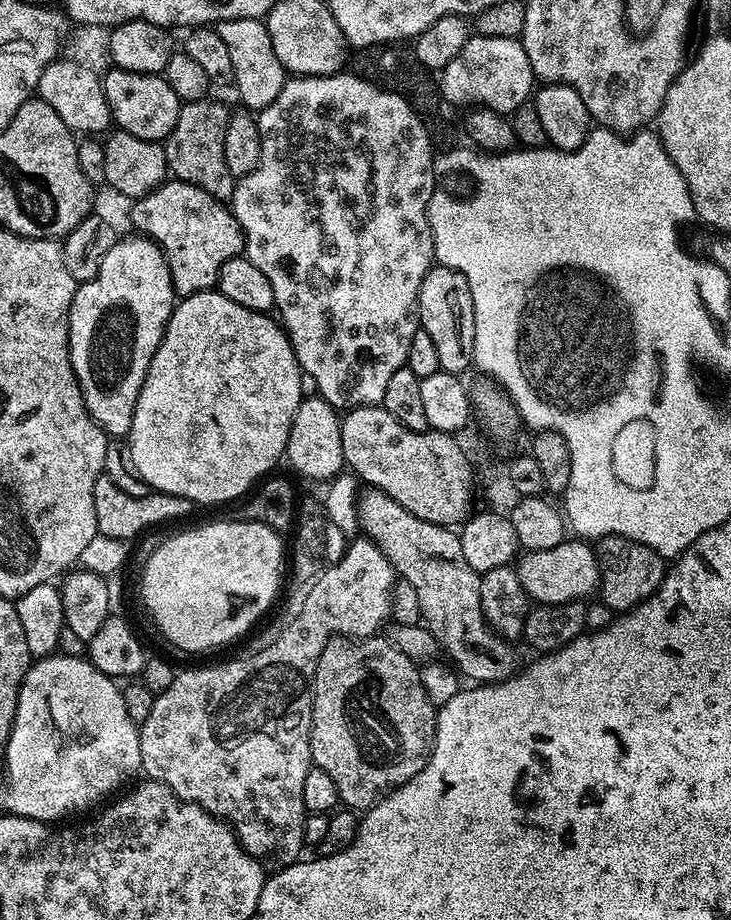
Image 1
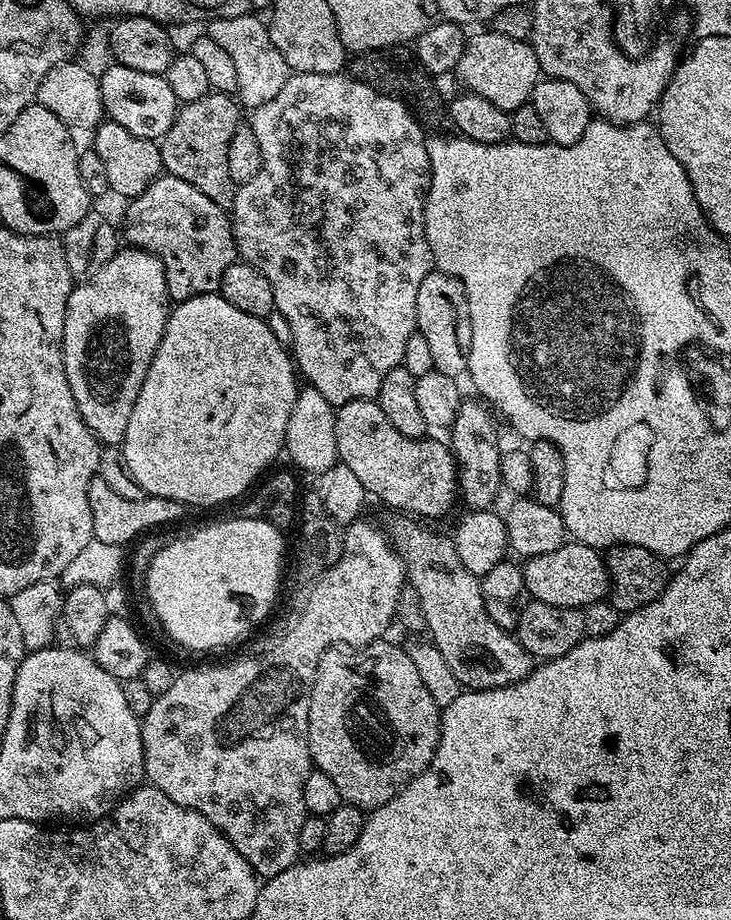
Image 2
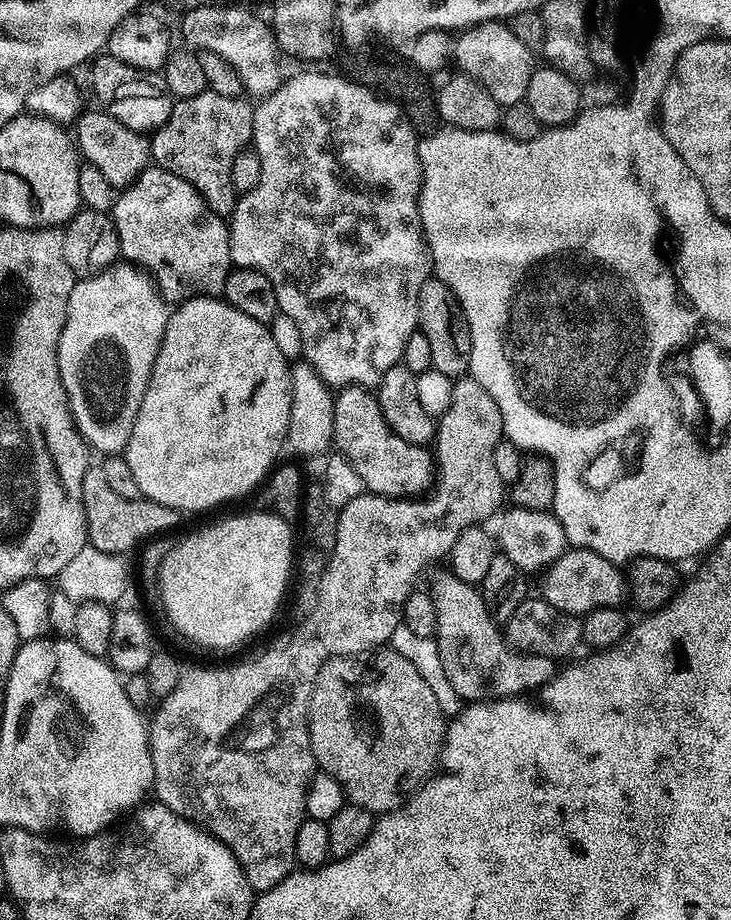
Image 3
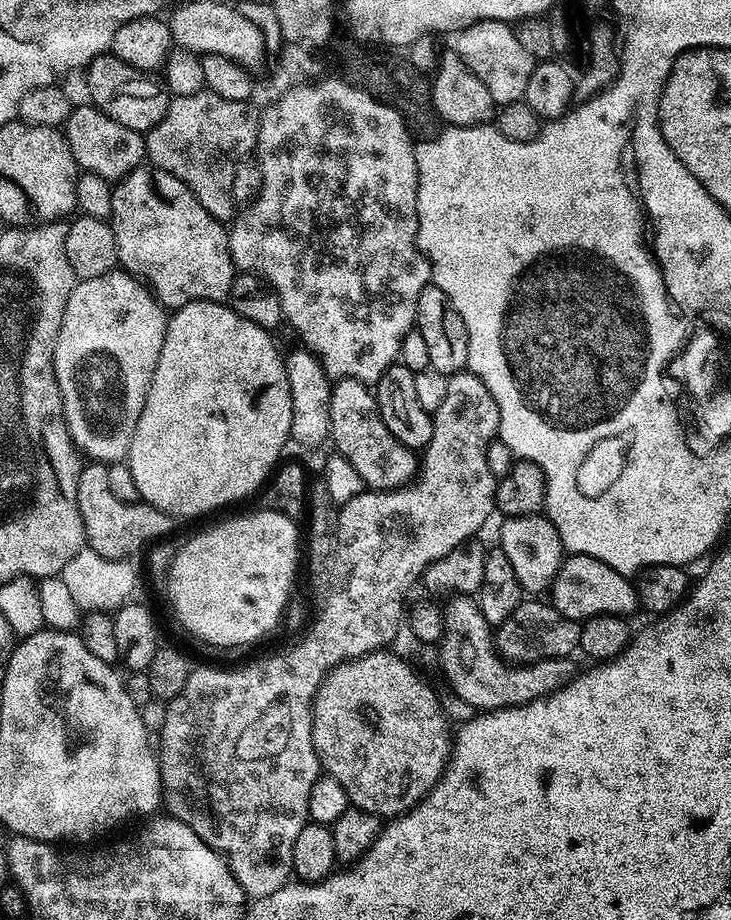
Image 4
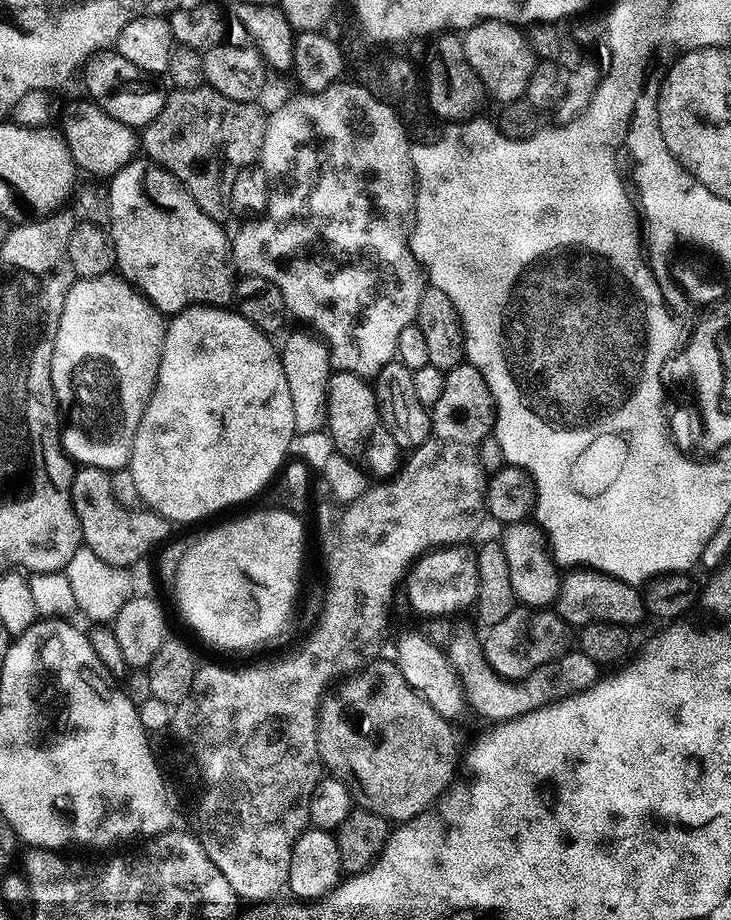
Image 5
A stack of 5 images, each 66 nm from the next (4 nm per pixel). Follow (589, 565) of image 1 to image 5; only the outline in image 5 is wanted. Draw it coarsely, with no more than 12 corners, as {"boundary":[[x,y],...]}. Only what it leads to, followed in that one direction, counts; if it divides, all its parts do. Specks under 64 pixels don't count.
{"boundary":[[573,567],[554,611],[569,626],[633,626],[646,616],[633,585]]}

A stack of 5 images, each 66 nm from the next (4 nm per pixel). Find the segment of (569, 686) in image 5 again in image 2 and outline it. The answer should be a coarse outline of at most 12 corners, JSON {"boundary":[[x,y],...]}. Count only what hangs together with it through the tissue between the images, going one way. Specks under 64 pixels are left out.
{"boundary":[[402,518],[391,545],[464,690],[526,678],[534,658],[486,614],[451,535]]}

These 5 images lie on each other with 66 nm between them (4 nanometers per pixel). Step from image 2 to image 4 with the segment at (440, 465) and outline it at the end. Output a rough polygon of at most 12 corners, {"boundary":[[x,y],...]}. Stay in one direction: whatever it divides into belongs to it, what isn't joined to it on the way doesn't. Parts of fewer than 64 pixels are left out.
{"boundary":[[338,380],[330,444],[372,490],[413,483],[418,456],[373,389]]}

